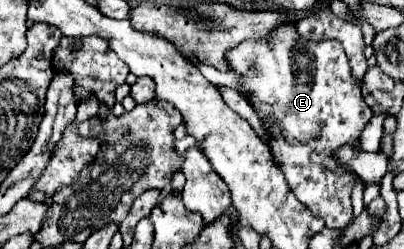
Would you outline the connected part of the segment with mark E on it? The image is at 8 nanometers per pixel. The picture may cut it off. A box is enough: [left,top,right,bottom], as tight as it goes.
[226,23,372,229]

